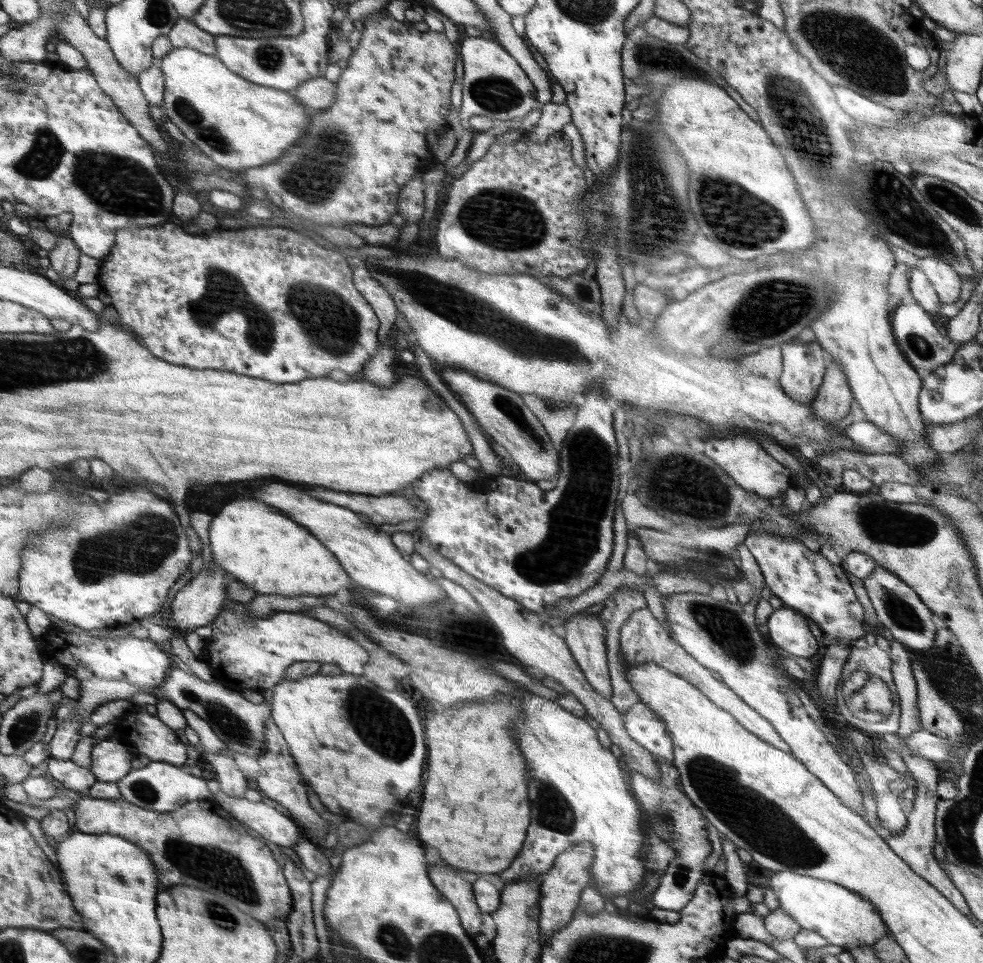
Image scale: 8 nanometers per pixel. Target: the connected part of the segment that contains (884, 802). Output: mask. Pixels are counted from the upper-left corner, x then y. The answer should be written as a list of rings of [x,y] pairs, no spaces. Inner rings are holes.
[[[873,789],[872,793],[876,801],[878,819],[880,824],[889,830],[888,835],[896,836],[902,833],[903,828],[908,826],[908,816],[902,811],[898,802],[903,797],[902,793],[901,796],[892,791],[878,794]]]

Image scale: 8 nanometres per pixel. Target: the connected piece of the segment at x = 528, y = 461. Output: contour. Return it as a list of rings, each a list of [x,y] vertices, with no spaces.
[[[446,367],[442,370],[444,384],[461,398],[464,406],[472,412],[481,429],[494,441],[506,448],[513,462],[530,478],[537,480],[556,480],[559,475],[559,453],[552,446],[549,434],[534,413],[525,405],[520,393],[503,387],[498,383],[479,379],[465,370]]]

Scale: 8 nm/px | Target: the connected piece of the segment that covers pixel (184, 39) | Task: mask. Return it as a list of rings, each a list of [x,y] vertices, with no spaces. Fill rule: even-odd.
[[[182,17],[177,23],[177,27],[170,32],[169,38],[175,48],[192,47],[206,55],[215,56],[216,54],[214,34],[200,28],[193,19]]]

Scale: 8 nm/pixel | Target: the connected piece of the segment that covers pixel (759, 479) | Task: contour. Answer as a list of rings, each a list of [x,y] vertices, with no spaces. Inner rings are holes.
[[[734,435],[724,440],[708,440],[704,444],[704,452],[711,458],[743,491],[756,494],[762,498],[776,498],[786,494],[787,488],[796,483],[794,472],[769,455],[756,441],[743,435]]]

